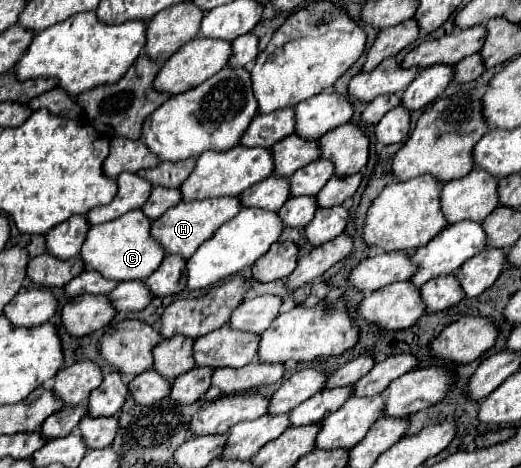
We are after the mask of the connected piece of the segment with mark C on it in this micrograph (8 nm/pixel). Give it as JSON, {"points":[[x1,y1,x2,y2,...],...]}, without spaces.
{"points":[[133,210,115,218,107,224,91,226,87,240,81,250,81,258,87,268,101,272,105,278,111,280,145,280,159,268,159,262,165,258,165,250,159,242,153,242,151,236,153,220,147,218,141,210]]}

